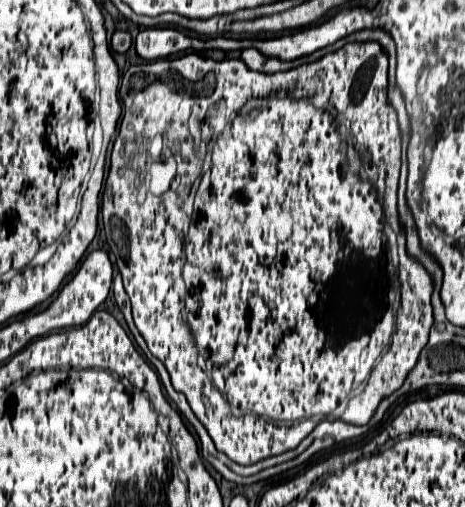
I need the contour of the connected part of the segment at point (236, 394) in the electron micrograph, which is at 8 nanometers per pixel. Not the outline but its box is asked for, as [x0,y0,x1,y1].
[101,43,433,465]

